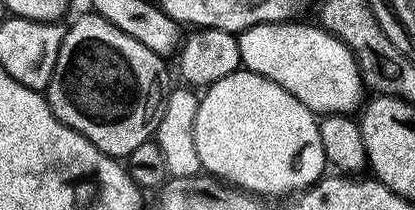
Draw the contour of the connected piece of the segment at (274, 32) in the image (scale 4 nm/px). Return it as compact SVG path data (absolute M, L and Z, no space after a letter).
M287 20L285 22L256 24L252 28L243 30L241 34L237 35L240 56L242 57L241 65L245 69L251 70L253 74L259 74L276 84L280 84L280 88L284 88L284 92L296 96L296 100L300 100L300 104L307 106L316 116L327 114L353 115L364 102L362 77L358 71L353 52L335 34L323 30L321 25L309 26L306 22L298 21Z

